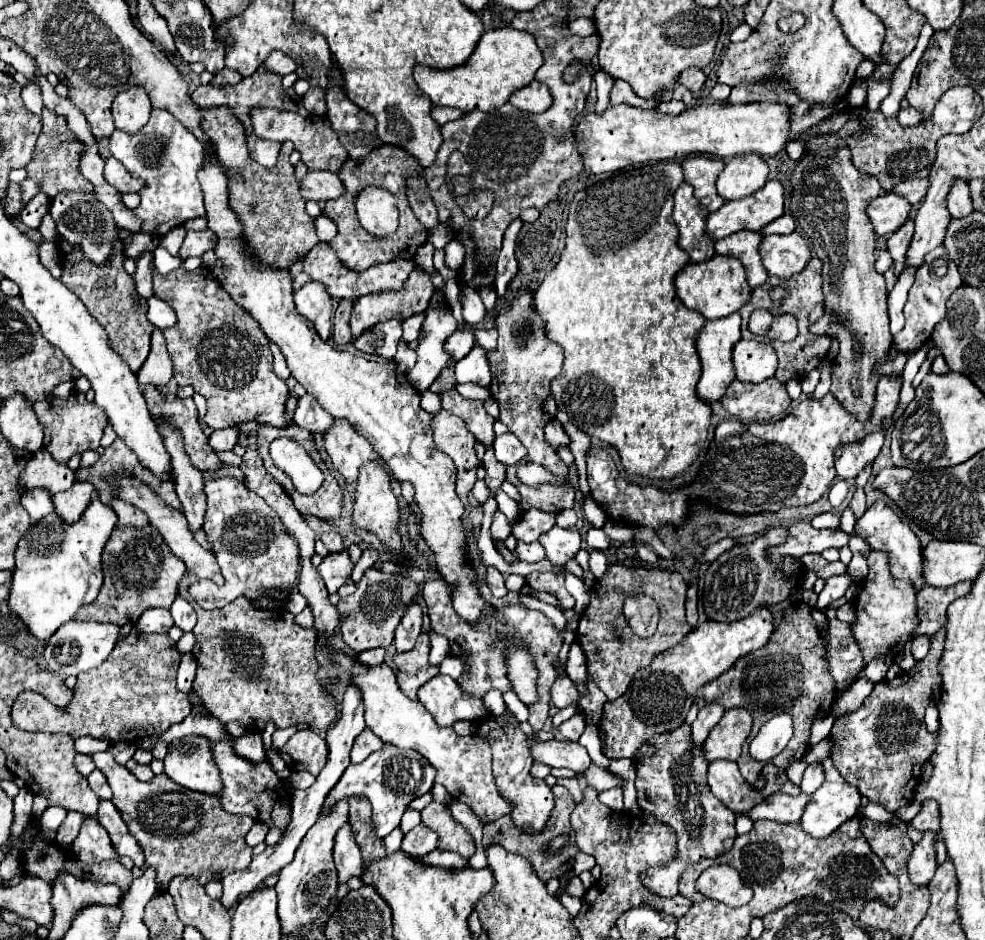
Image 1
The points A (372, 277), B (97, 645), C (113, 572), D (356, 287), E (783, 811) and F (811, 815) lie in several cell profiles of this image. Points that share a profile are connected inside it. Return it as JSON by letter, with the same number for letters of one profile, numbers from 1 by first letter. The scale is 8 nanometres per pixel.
{"A":1,"B":2,"C":3,"D":1,"E":4,"F":5}

